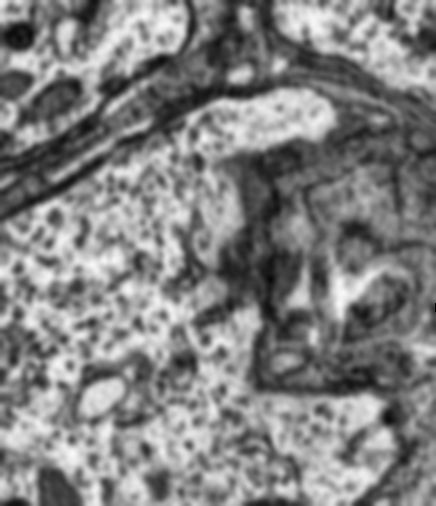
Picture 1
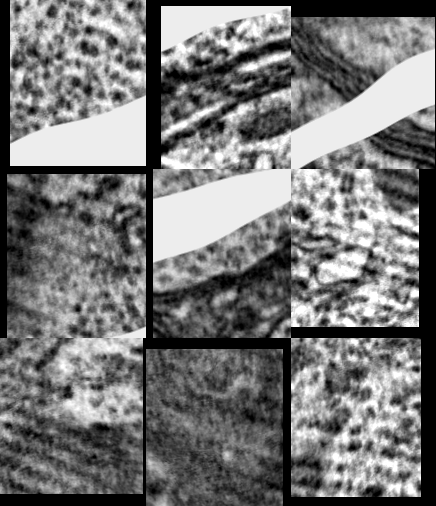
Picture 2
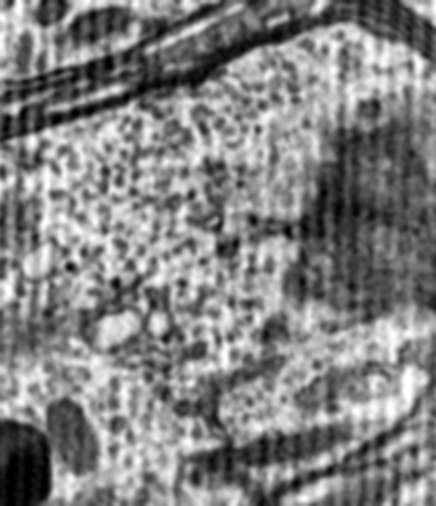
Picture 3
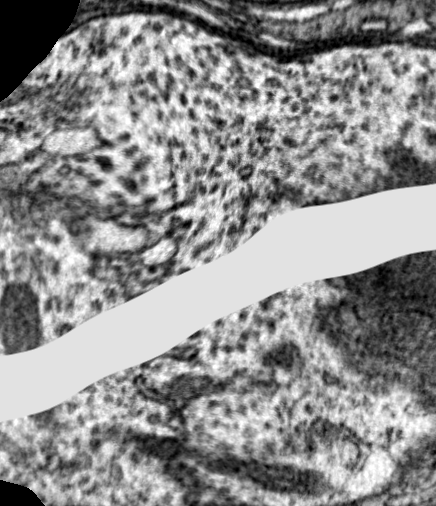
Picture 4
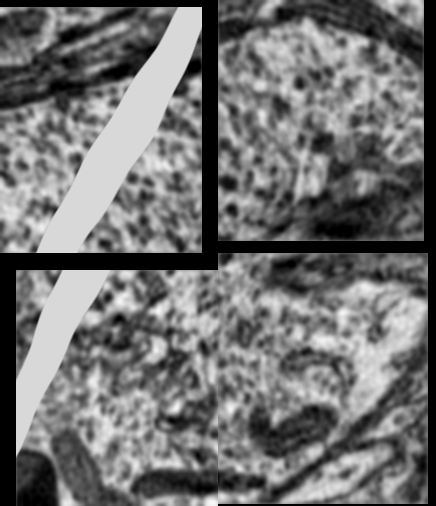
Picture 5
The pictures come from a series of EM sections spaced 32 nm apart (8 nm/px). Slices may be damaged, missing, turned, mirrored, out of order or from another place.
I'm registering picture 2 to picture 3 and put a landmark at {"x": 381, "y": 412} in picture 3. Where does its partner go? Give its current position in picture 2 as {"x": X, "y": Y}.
{"x": 91, "y": 343}

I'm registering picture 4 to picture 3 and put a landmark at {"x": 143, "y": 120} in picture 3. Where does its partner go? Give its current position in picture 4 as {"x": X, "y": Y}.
{"x": 221, "y": 59}

